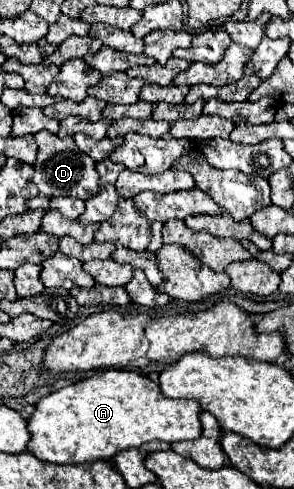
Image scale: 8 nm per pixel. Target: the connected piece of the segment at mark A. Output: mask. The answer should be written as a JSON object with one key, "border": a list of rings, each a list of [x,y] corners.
{"border":[[[108,369],[42,397],[28,417],[30,441],[26,451],[40,461],[60,465],[108,461],[122,449],[140,447],[154,439],[176,443],[200,437],[198,415],[198,401],[168,399],[162,395],[158,383],[146,375]]]}

